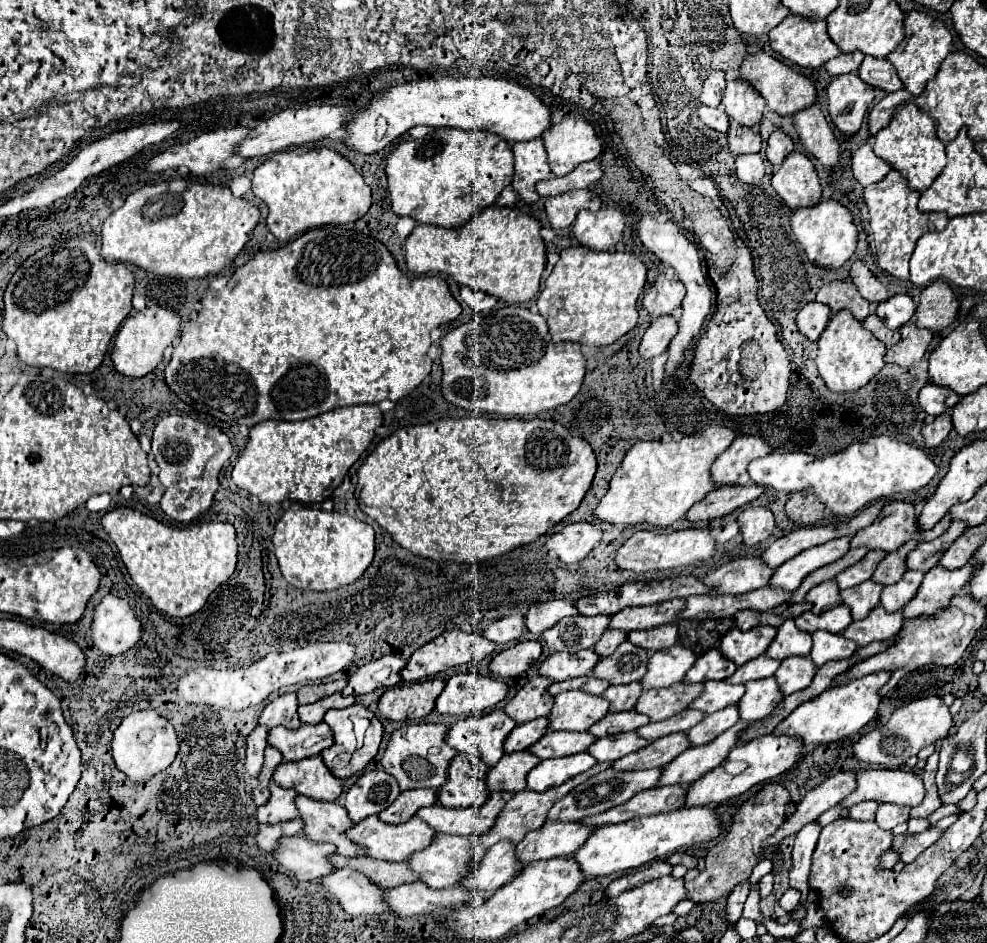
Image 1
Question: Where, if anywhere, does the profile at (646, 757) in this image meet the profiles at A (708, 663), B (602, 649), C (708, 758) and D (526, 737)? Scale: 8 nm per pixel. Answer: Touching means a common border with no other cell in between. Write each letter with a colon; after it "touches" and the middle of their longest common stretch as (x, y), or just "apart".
A: apart
B: apart
C: touches (675, 757)
D: apart

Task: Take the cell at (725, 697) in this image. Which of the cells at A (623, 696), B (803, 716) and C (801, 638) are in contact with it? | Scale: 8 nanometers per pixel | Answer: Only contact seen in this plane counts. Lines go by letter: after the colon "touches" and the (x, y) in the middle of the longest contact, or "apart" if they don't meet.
A: apart
B: apart
C: apart

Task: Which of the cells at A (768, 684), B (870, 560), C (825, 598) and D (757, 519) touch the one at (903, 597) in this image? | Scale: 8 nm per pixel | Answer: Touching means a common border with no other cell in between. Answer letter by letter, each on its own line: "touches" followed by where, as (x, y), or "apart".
A: apart
B: apart
C: apart
D: apart

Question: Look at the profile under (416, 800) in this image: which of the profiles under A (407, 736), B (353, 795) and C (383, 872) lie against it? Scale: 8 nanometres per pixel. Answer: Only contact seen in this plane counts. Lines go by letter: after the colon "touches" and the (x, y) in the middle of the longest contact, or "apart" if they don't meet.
A: touches (420, 787)
B: touches (390, 804)
C: apart

